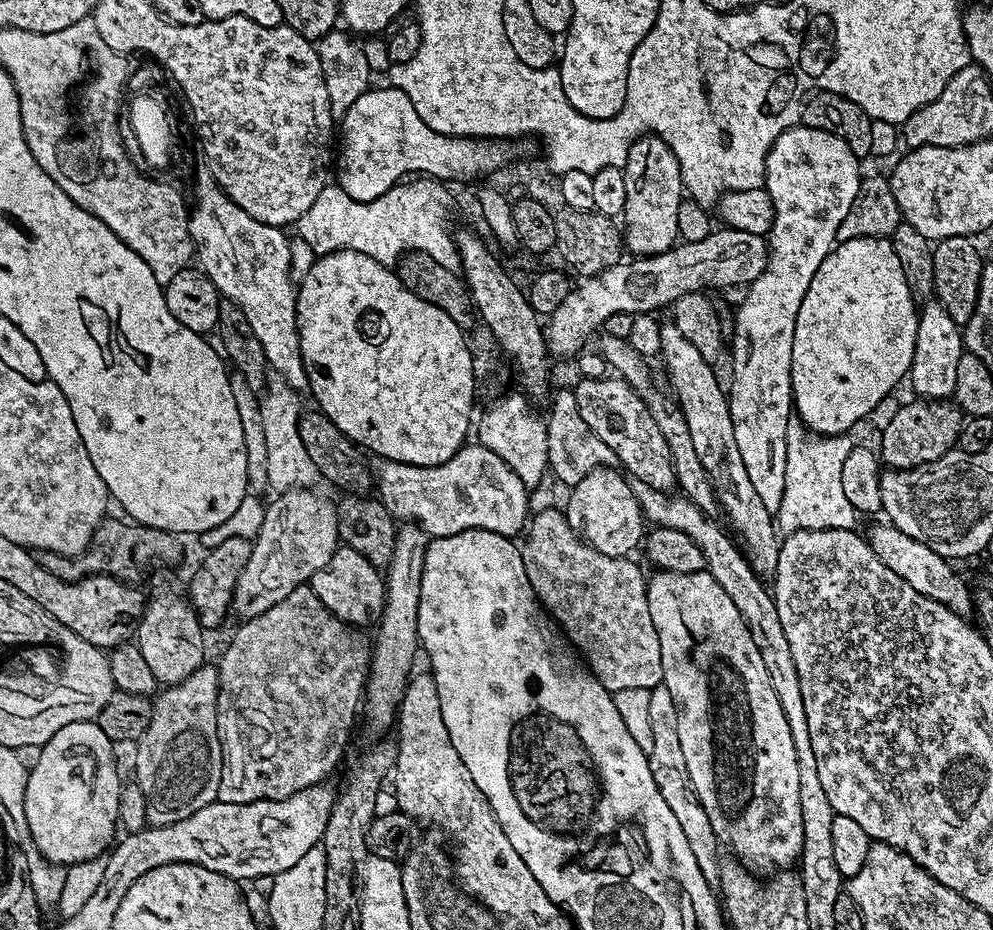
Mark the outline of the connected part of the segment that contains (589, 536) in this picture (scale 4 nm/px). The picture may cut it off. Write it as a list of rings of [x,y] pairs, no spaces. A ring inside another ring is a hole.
[[[612,466],[595,468],[590,470],[590,474],[586,474],[586,478],[582,478],[577,484],[571,485],[569,492],[572,493],[568,496],[566,515],[570,526],[583,536],[588,545],[594,550],[598,550],[598,554],[631,557],[633,555],[632,551],[641,547],[646,536],[644,512],[640,508],[638,498],[632,493],[632,484],[629,477],[623,471]]]

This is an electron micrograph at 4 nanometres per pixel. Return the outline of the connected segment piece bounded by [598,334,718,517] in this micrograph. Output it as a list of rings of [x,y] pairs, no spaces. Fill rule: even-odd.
[[[605,334],[600,338],[598,351],[604,356],[609,369],[620,379],[625,380],[636,392],[647,394],[646,399],[650,414],[654,418],[654,422],[658,422],[658,430],[662,430],[662,438],[666,438],[666,446],[670,448],[670,458],[674,462],[679,491],[688,499],[693,500],[706,515],[715,517],[718,512],[716,492],[712,489],[711,482],[708,481],[706,470],[702,470],[702,462],[699,461],[698,453],[694,450],[694,441],[690,438],[690,426],[686,422],[683,412],[673,403],[672,405],[668,404],[662,393],[648,393],[652,388],[652,378],[648,370],[649,361],[640,356],[638,350],[634,350],[634,346],[630,346],[627,340],[622,338],[614,338]]]

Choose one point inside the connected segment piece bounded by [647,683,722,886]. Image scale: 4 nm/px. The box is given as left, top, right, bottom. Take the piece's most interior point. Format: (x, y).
(667, 763)

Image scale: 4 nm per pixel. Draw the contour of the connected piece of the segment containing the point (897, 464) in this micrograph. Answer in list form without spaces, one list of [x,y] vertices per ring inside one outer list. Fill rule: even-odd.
[[[913,399],[913,404],[901,403],[890,426],[879,433],[878,455],[889,469],[917,468],[942,458],[942,454],[956,448],[962,413],[955,403],[942,400]]]

